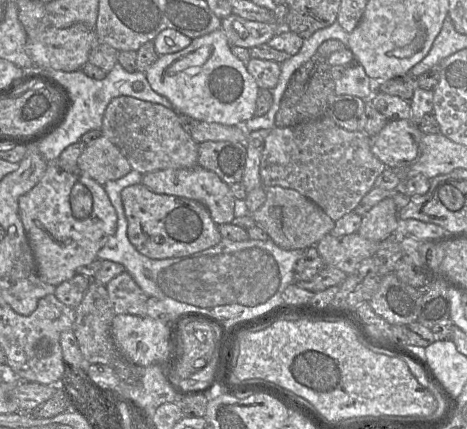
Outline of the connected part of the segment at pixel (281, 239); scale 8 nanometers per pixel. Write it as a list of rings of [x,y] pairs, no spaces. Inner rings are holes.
[[[271,186],[265,188],[265,193],[264,204],[253,212],[251,217],[255,224],[267,233],[269,239],[284,250],[307,249],[315,246],[335,226],[335,222],[318,205],[293,189]]]

